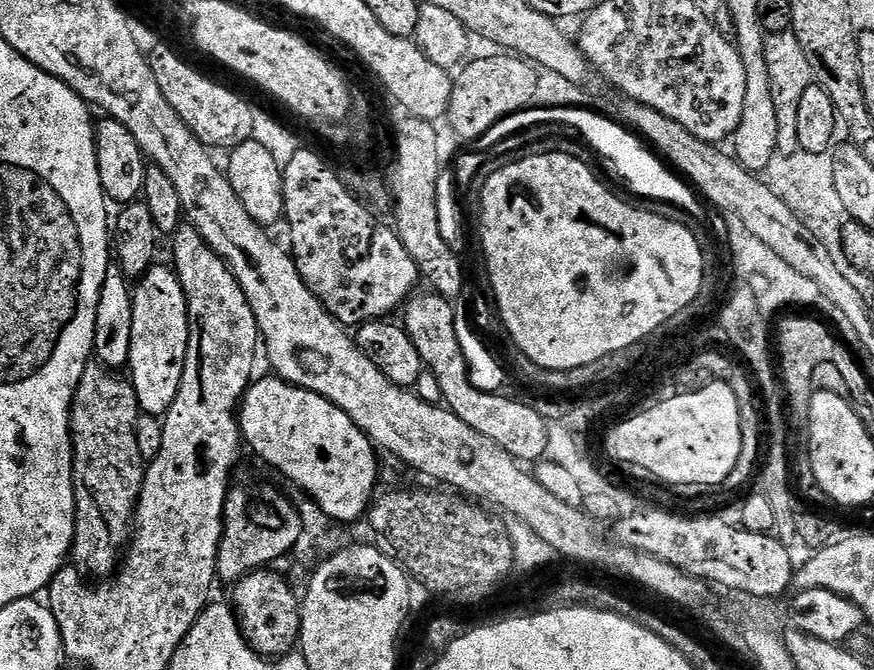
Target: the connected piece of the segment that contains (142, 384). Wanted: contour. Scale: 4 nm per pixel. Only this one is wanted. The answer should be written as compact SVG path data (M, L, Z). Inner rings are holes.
M171 267L149 268L145 276L139 277L132 294L132 341L127 367L132 368L130 379L141 413L163 417L174 402L182 374L186 366L190 326L188 325L188 303L180 285L180 279Z

